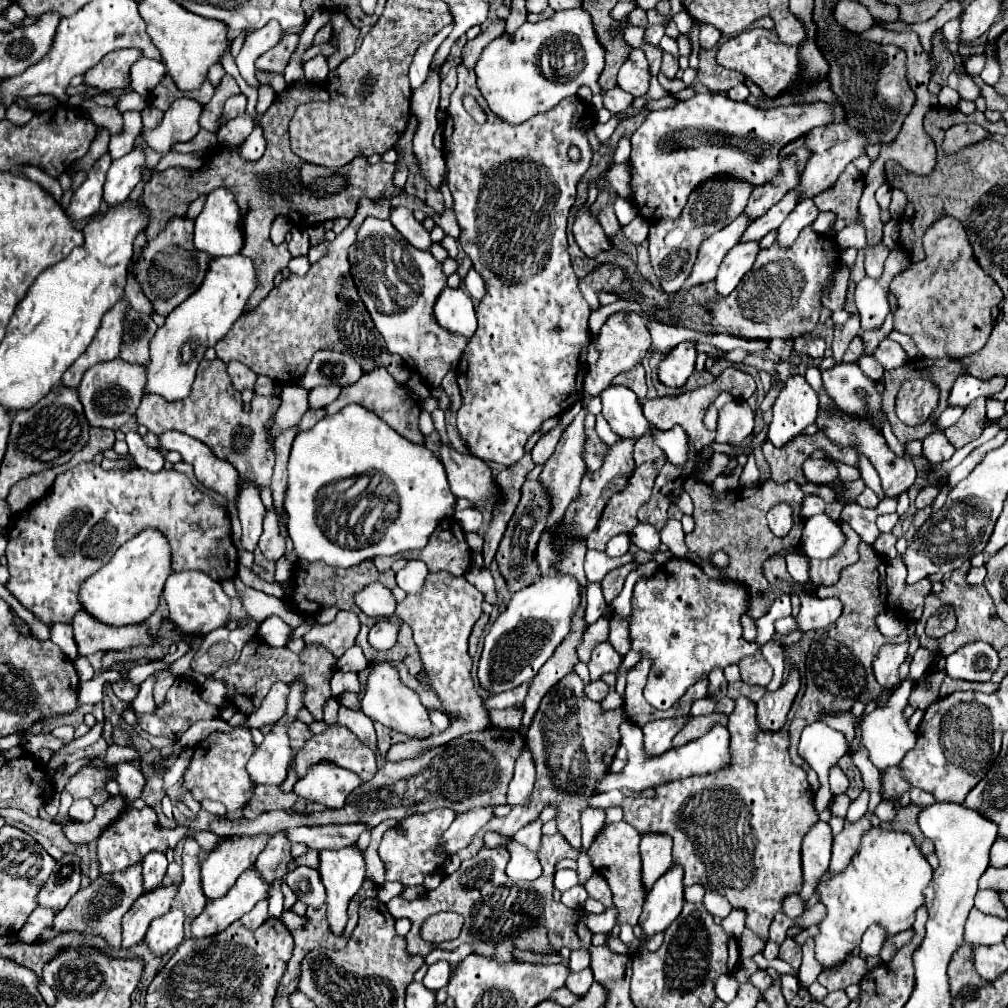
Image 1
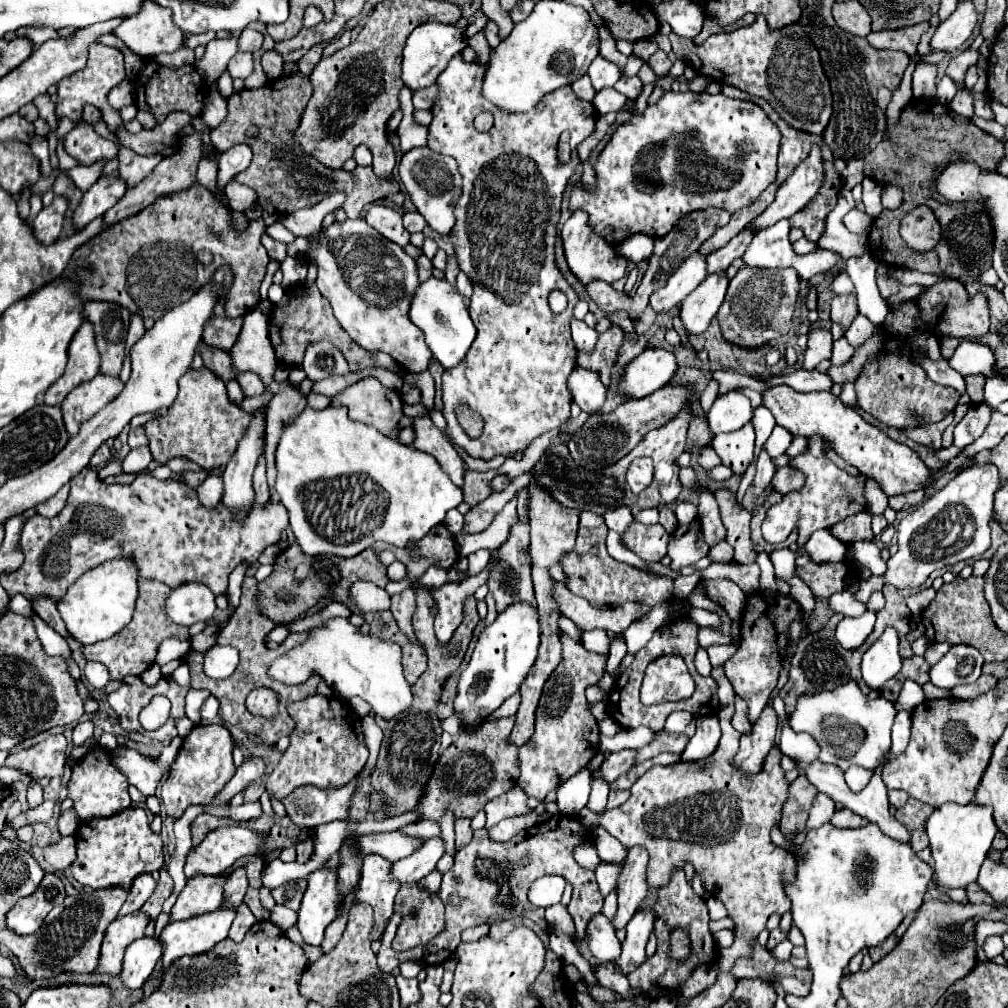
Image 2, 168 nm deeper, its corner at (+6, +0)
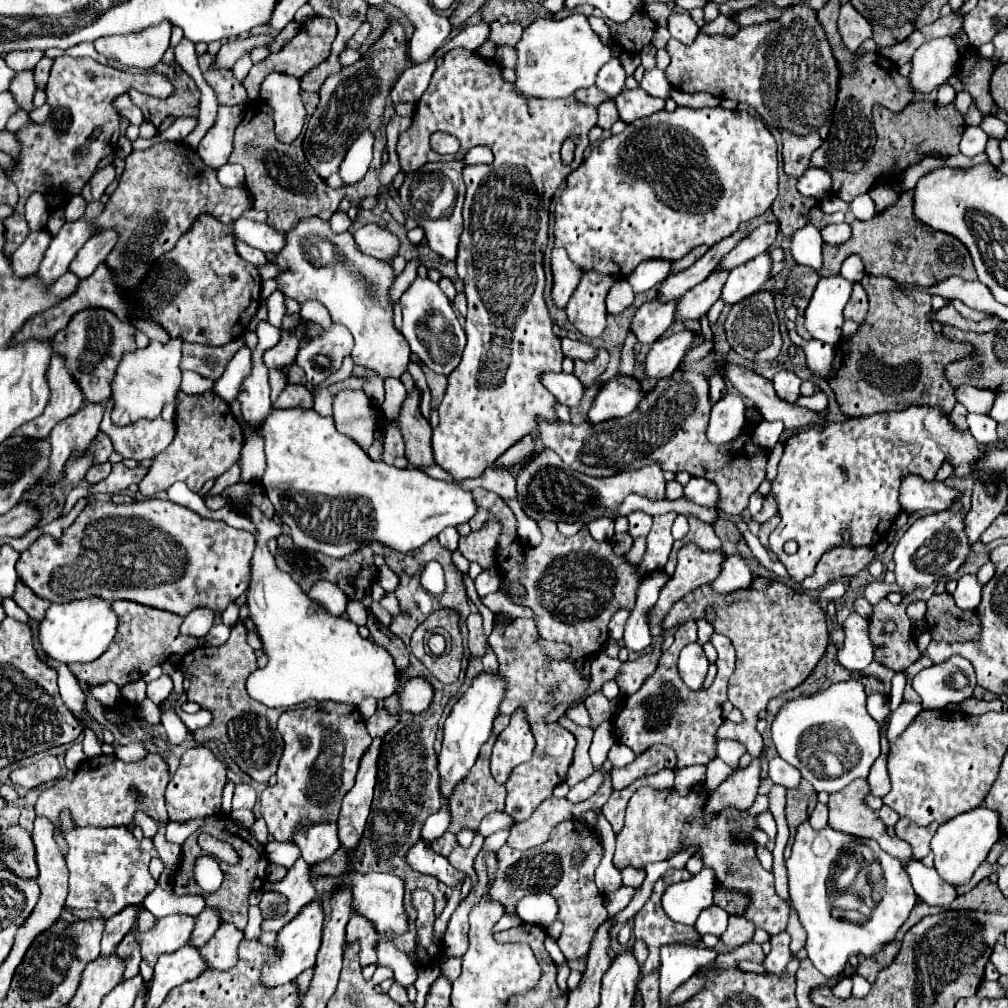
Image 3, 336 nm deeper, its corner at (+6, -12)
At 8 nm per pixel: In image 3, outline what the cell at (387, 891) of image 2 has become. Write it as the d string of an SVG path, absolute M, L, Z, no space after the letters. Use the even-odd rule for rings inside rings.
M352 912L350 922L346 926L346 942L360 940L360 964L374 964L378 960L376 950L378 950L378 932L372 924L372 920L364 918L358 912Z

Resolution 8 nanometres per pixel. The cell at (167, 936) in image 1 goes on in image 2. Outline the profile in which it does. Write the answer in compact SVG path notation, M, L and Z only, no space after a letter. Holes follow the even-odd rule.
M140 938L132 942L122 960L120 980L128 990L138 990L152 974L158 958L160 958L160 940L156 938Z

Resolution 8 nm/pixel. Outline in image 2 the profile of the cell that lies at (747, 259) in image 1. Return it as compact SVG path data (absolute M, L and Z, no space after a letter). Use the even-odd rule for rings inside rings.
M726 272L722 274L712 274L708 276L694 292L690 292L682 306L680 306L680 320L684 332L690 334L704 334L716 316L718 308L724 302L728 288L728 278Z

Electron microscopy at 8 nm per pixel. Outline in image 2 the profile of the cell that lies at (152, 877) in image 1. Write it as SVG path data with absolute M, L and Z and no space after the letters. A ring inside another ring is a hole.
M142 874L142 876L138 876L138 878L132 882L132 888L130 888L130 892L128 892L128 898L126 898L124 906L122 906L120 912L118 912L118 918L136 912L136 910L152 896L154 886L156 886L156 882L154 882L152 874Z

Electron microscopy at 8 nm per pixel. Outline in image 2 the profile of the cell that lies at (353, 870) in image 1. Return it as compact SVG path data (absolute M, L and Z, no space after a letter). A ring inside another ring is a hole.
M316 870L306 876L306 892L300 902L296 926L302 940L310 946L320 946L326 926L338 916L338 884L336 870Z

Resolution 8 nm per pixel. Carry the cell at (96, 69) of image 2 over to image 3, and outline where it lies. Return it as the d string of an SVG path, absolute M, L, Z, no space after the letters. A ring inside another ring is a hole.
M60 56L56 58L50 80L46 86L46 102L52 106L52 114L44 124L28 122L24 128L20 128L16 134L20 136L24 144L24 152L20 152L18 168L14 172L8 172L12 176L12 182L18 186L20 192L20 202L14 208L14 214L4 220L6 226L6 256L10 256L26 238L28 234L28 224L24 220L24 202L32 192L44 192L48 198L50 210L62 208L64 200L62 194L80 194L84 184L90 180L92 172L98 168L100 160L106 158L116 150L118 136L120 136L120 116L112 106L112 100L128 92L128 88L138 88L141 93L157 98L167 98L172 94L172 84L155 72L132 73L118 70L114 66L104 66L92 58L72 58L72 56ZM94 128L102 128L102 136L98 136L92 146L88 146L88 156L86 158L76 158L76 150L88 142L90 134ZM48 172L52 174L52 186L46 188L46 182L42 174Z

